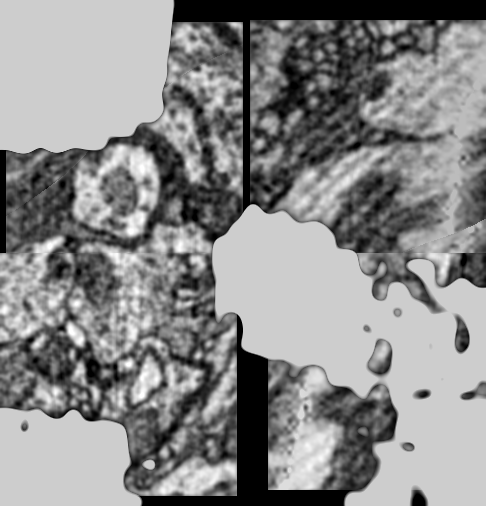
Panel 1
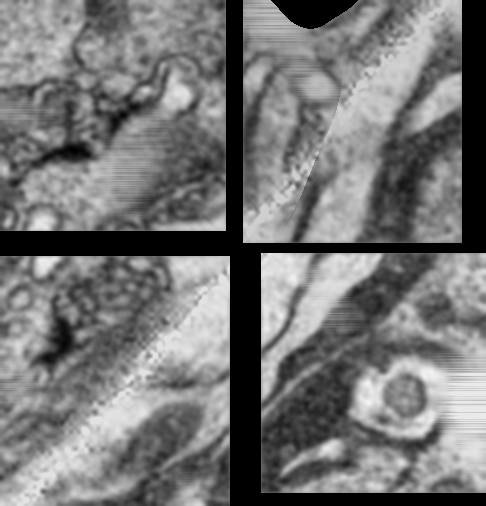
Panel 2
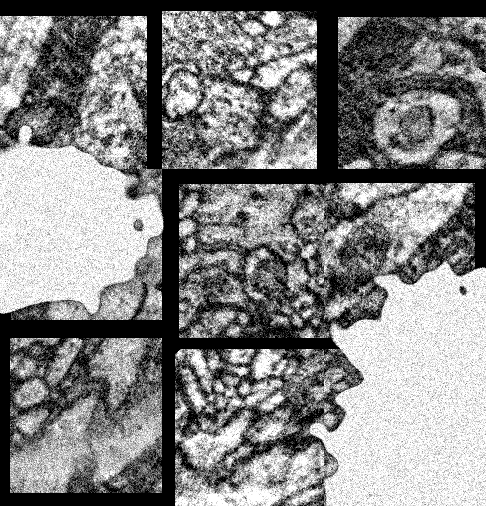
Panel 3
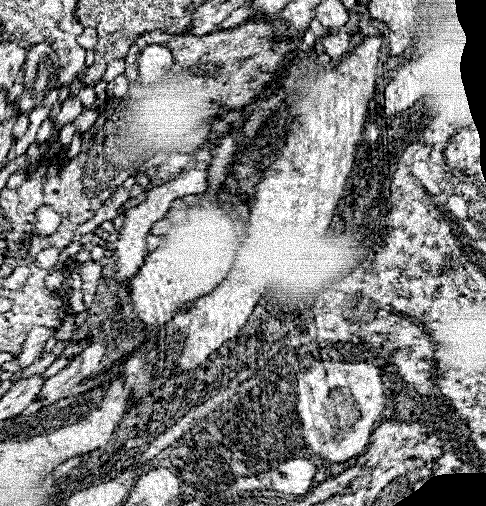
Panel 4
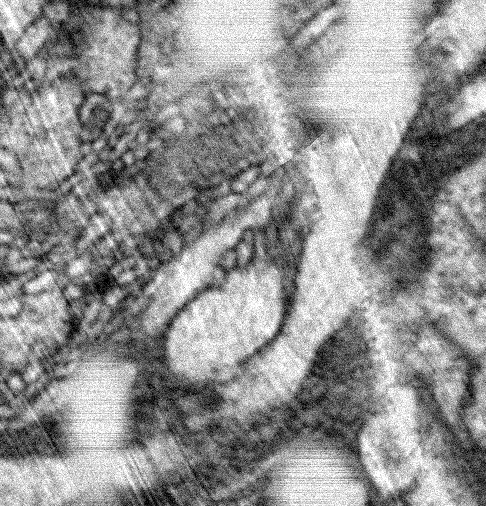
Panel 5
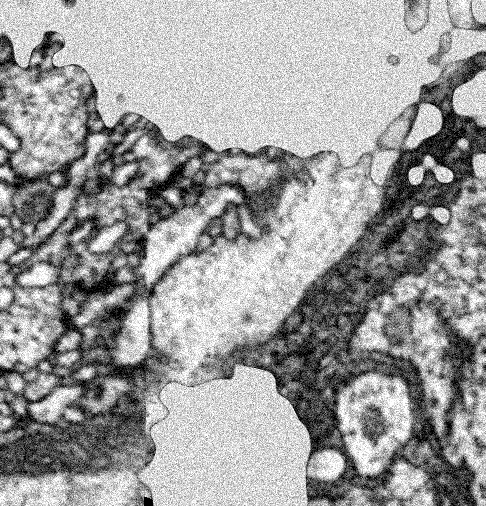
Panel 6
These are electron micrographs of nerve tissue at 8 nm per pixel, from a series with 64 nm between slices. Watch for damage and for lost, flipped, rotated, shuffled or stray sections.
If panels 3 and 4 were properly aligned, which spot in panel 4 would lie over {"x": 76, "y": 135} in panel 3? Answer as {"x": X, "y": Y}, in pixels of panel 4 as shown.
{"x": 385, "y": 253}

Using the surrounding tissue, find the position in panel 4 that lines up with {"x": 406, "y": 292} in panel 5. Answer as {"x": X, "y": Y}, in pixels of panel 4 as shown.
{"x": 363, "y": 272}

